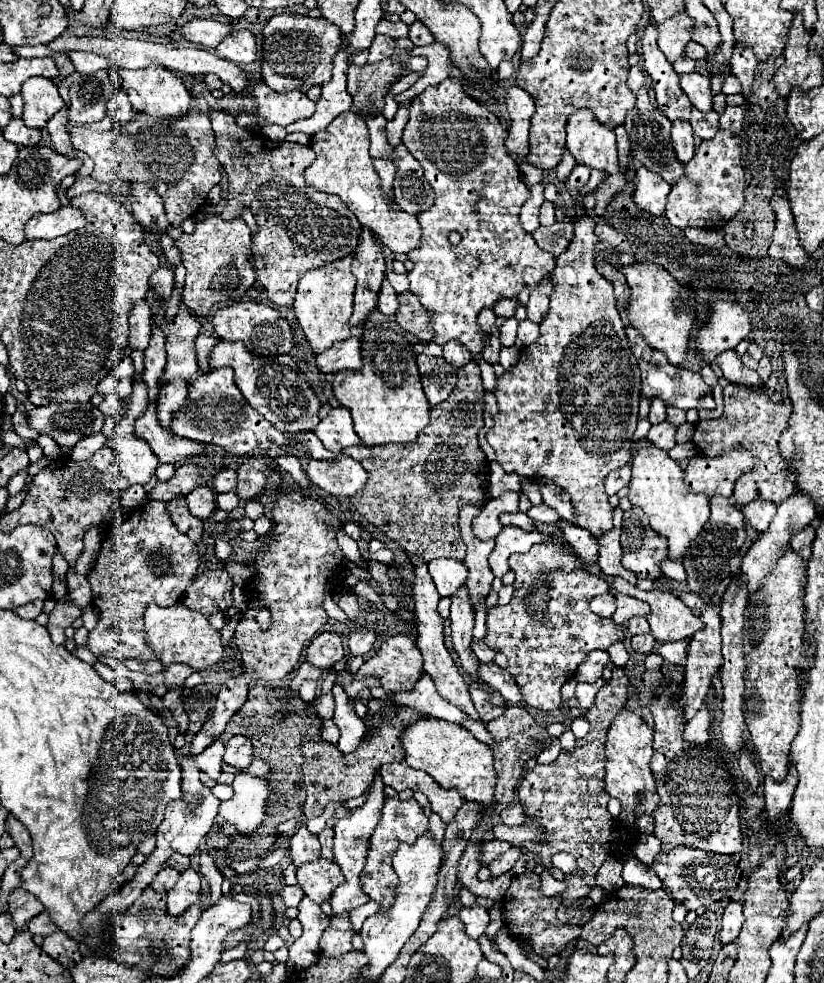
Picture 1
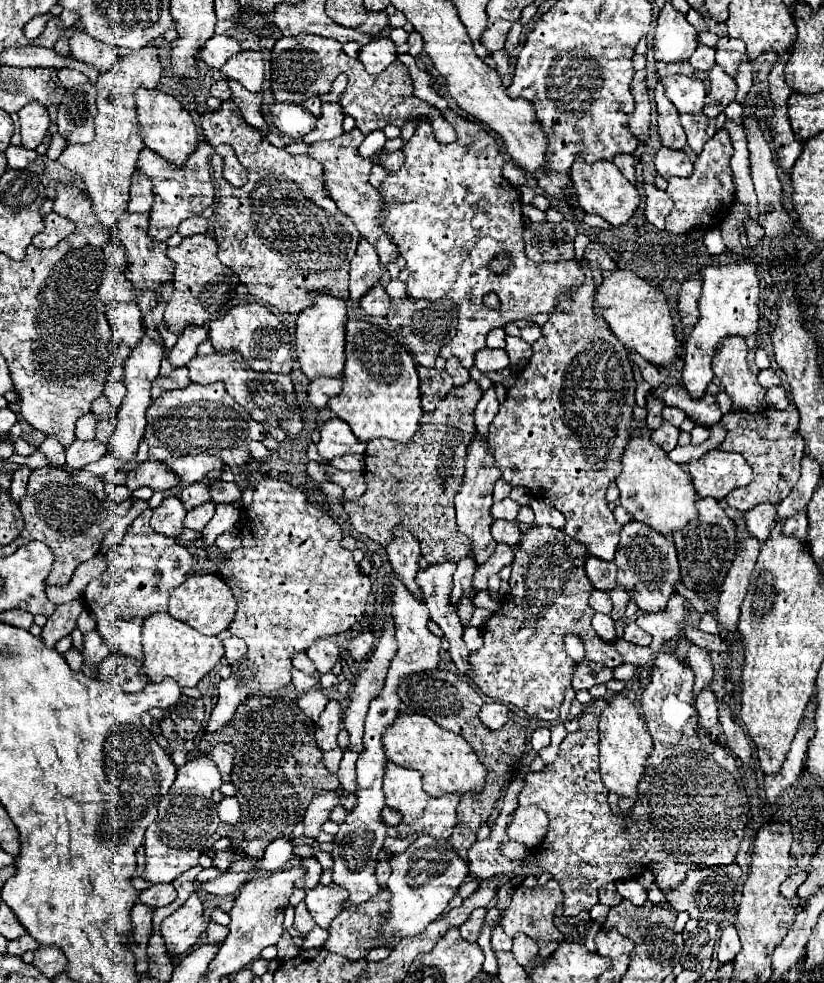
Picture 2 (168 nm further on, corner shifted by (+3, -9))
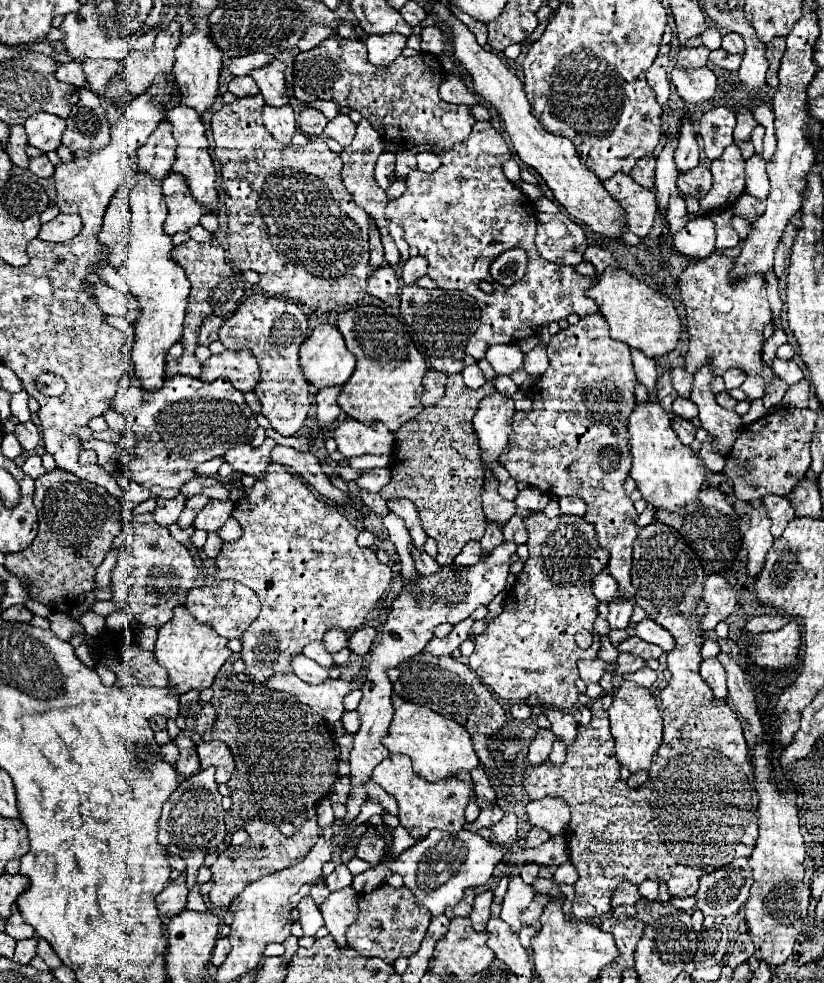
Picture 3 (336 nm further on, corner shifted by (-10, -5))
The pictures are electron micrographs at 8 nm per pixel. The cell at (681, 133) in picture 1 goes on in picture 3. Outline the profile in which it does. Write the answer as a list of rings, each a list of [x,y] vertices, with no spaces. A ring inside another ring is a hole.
[[[697,164],[693,168],[693,172],[679,172],[677,186],[679,186],[681,194],[701,198],[711,188],[711,172],[703,164]]]

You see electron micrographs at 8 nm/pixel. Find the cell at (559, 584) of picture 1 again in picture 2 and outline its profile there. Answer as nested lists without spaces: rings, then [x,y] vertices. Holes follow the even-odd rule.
[[[532,526],[526,532],[522,532],[522,540],[514,546],[514,562],[512,562],[512,576],[510,576],[510,592],[502,598],[500,610],[496,610],[488,622],[482,626],[482,638],[484,646],[476,652],[470,652],[468,664],[470,670],[466,676],[492,700],[498,700],[502,704],[514,704],[520,710],[524,710],[530,716],[536,716],[538,720],[554,722],[558,718],[558,708],[564,700],[564,690],[570,688],[570,676],[574,672],[574,660],[564,650],[564,636],[576,634],[584,642],[584,658],[586,660],[598,660],[604,666],[618,668],[622,664],[622,658],[618,652],[614,652],[610,642],[604,642],[592,628],[590,620],[594,616],[594,610],[588,604],[590,592],[594,586],[590,584],[584,564],[586,564],[588,552],[582,542],[570,538],[564,530],[556,530],[550,526]]]

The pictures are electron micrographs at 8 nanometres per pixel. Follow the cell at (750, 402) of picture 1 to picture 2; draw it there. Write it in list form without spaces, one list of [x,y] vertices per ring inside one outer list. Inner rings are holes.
[[[764,408],[758,412],[728,412],[722,416],[722,424],[728,428],[722,450],[742,454],[754,470],[754,478],[746,488],[736,488],[726,496],[728,506],[746,512],[762,502],[782,502],[794,484],[798,482],[798,468],[804,454],[804,438],[798,434],[798,410],[774,410]]]

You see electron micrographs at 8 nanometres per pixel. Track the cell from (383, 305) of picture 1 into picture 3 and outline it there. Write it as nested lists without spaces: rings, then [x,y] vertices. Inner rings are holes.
[[[381,266],[377,268],[367,282],[367,292],[375,298],[379,298],[381,302],[385,302],[387,306],[397,308],[399,306],[399,282],[397,282],[397,274],[393,272],[391,266]]]

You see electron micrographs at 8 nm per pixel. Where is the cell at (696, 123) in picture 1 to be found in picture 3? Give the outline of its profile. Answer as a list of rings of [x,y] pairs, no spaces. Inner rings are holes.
[[[715,106],[701,116],[699,136],[703,138],[703,150],[709,160],[719,158],[723,150],[733,144],[735,114],[725,106]]]

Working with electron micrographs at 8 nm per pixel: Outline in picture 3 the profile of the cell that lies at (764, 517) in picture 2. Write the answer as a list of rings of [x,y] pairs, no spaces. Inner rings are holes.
[[[765,496],[763,498],[763,506],[767,508],[767,516],[771,518],[771,534],[775,538],[781,536],[781,532],[785,530],[785,526],[795,518],[791,502],[783,496]]]

